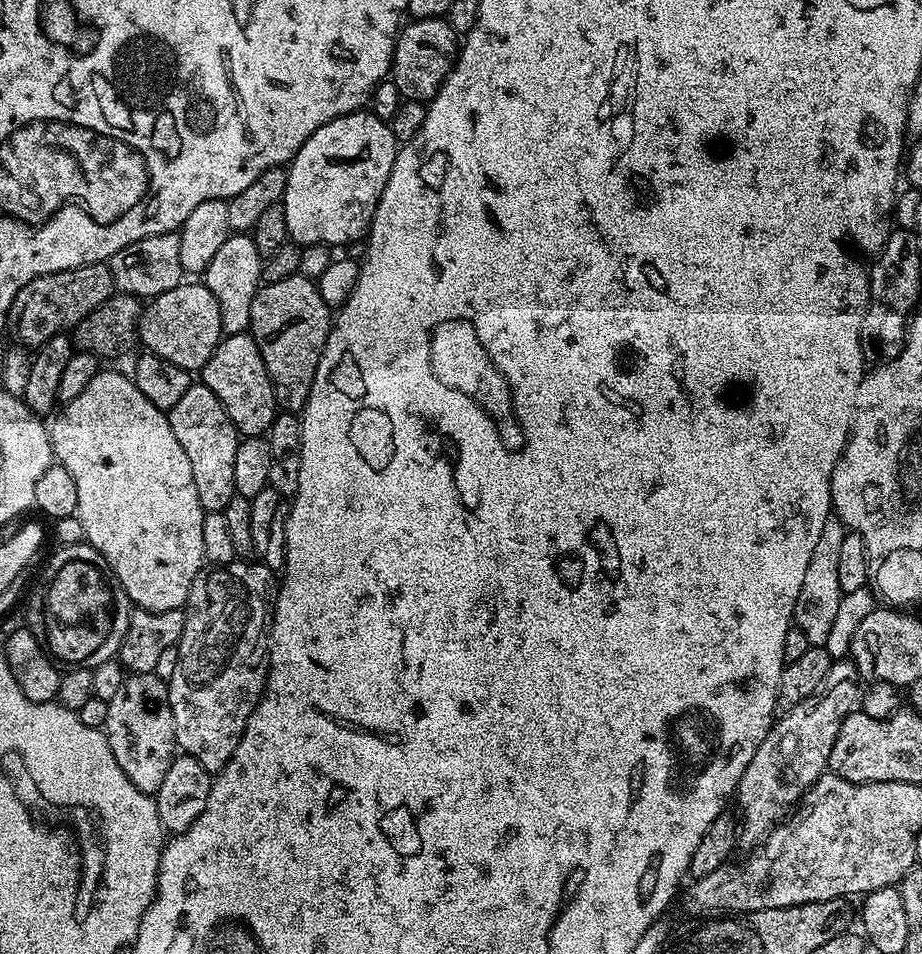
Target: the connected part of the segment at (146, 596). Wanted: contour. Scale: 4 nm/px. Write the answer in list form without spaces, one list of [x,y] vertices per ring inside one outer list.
[[[101,370],[96,373],[94,378],[90,378],[90,386],[86,386],[86,390],[82,390],[82,394],[78,394],[78,398],[67,401],[67,403],[55,413],[55,416],[56,421],[54,421],[53,424],[50,424],[52,455],[58,463],[63,466],[63,468],[70,470],[70,478],[74,478],[74,486],[78,486],[78,506],[76,507],[76,515],[79,516],[80,521],[82,522],[85,541],[91,544],[93,548],[99,550],[102,554],[102,558],[106,558],[106,562],[112,568],[112,575],[115,576],[116,583],[126,590],[129,601],[131,601],[135,607],[144,608],[148,612],[174,612],[183,609],[188,603],[190,586],[194,582],[194,578],[200,571],[202,571],[206,564],[206,561],[204,561],[204,519],[206,519],[206,513],[204,507],[198,502],[198,489],[194,486],[194,473],[190,470],[190,458],[186,458],[186,450],[182,450],[182,446],[178,446],[178,438],[174,438],[174,430],[170,430],[170,422],[168,421],[167,415],[161,412],[158,406],[154,406],[154,402],[150,402],[146,398],[146,394],[142,394],[142,390],[138,390],[138,386],[131,378],[125,375],[125,373],[123,376],[120,372],[107,372],[107,370]]]

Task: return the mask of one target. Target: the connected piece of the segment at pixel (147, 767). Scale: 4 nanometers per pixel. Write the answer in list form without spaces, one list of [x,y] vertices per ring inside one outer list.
[[[154,672],[125,675],[118,694],[114,694],[114,698],[108,701],[108,717],[103,731],[126,778],[130,778],[130,782],[134,782],[138,790],[156,793],[158,786],[162,786],[166,779],[166,770],[170,770],[178,752],[166,681]]]

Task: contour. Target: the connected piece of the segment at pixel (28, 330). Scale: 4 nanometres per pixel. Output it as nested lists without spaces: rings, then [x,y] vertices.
[[[107,263],[87,264],[81,268],[62,270],[54,274],[46,274],[26,282],[22,290],[14,298],[8,311],[7,323],[12,324],[12,332],[21,340],[23,347],[35,350],[47,342],[52,336],[59,336],[75,328],[90,310],[102,306],[106,298],[114,294],[112,275]]]

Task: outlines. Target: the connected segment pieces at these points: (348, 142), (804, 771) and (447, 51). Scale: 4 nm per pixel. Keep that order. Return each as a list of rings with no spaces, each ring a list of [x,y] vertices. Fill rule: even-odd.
[[[361,110],[358,112],[351,112],[345,116],[339,116],[330,122],[326,122],[326,126],[314,130],[314,134],[310,134],[308,141],[301,146],[298,150],[298,154],[292,157],[286,168],[288,181],[286,182],[286,190],[284,191],[282,203],[284,205],[284,213],[286,214],[286,226],[288,227],[289,237],[301,246],[305,244],[326,244],[329,246],[337,246],[336,244],[348,244],[351,240],[358,239],[359,236],[361,239],[372,226],[372,215],[376,212],[376,207],[380,201],[382,190],[390,178],[390,170],[396,161],[397,151],[398,145],[394,138],[394,134],[392,133],[391,123],[387,120],[379,120],[371,110]]]
[[[848,658],[833,659],[822,686],[810,698],[791,705],[785,711],[788,713],[773,723],[758,750],[754,750],[754,758],[750,758],[750,766],[746,766],[734,793],[734,800],[740,803],[738,840],[743,847],[745,844],[752,850],[763,845],[777,824],[804,799],[810,786],[829,771],[830,750],[834,750],[843,720],[861,707],[861,695],[862,677],[856,665]]]
[[[439,16],[409,19],[401,27],[392,48],[390,79],[398,86],[403,99],[430,102],[438,94],[444,79],[452,73],[457,51],[458,33],[448,25],[447,19]]]

